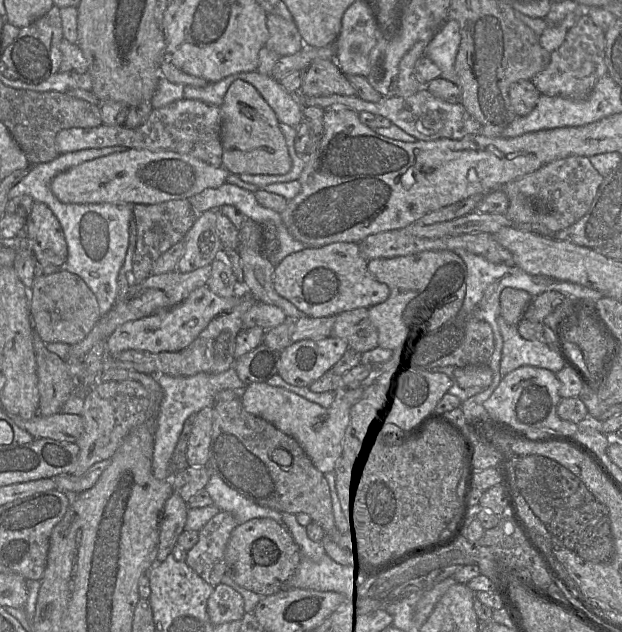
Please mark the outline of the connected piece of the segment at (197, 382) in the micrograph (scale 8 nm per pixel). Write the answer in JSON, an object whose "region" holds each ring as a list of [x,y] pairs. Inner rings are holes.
{"region":[[[233,366],[221,373],[201,372],[188,377],[174,377],[166,374],[155,376],[163,390],[163,398],[155,423],[152,473],[156,479],[171,480],[169,464],[185,420],[205,407],[213,407],[215,397],[220,391],[229,389],[239,393],[246,385],[239,379]]]}

